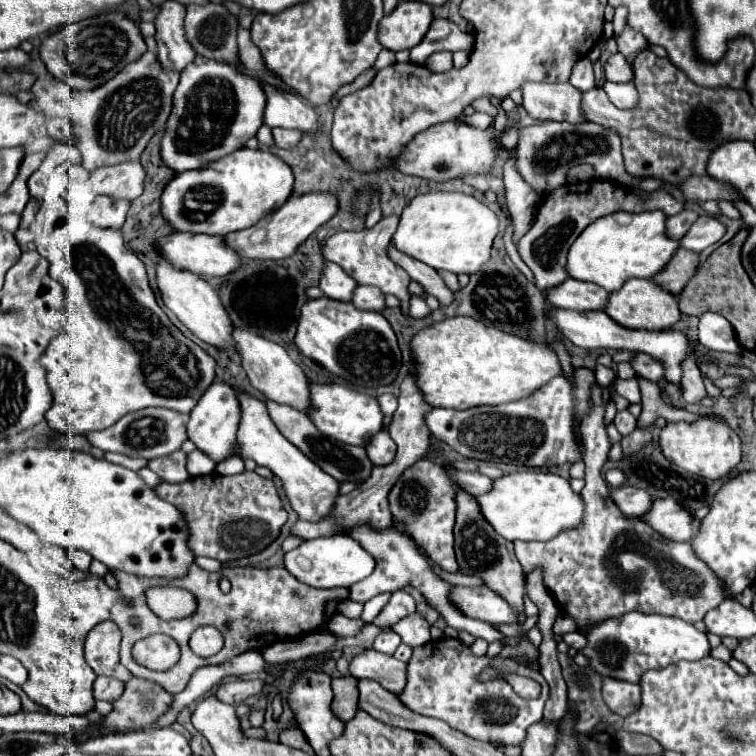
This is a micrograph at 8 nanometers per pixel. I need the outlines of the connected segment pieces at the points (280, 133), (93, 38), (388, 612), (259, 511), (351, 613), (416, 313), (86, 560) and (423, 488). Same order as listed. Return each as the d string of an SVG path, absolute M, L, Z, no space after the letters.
M272 129L272 135L274 135L274 145L280 147L280 149L292 149L298 145L300 141L300 133L296 133L296 129Z
M106 11L80 23L68 23L56 33L42 39L40 59L52 77L64 81L68 87L96 89L110 81L120 69L136 61L146 51L146 43L140 35L140 27L126 17L124 11Z
M394 591L388 605L378 613L378 617L372 623L382 627L382 629L388 629L394 623L398 623L402 617L406 617L414 611L416 611L416 605L414 605L412 595L406 591Z
M254 471L230 477L210 473L208 477L192 477L176 485L160 483L152 491L182 513L188 529L188 547L196 555L212 557L220 563L262 551L278 537L286 523L286 511L282 509L272 479L264 479Z
M346 599L346 601L342 601L342 605L338 605L338 613L344 617L350 617L350 619L356 619L362 613L362 603L354 603L354 601Z
M412 295L412 303L410 303L410 315L416 319L424 319L432 313L432 309L426 305L426 301L422 301L420 297Z
M70 549L70 551L68 551L68 557L72 559L72 563L74 563L80 571L88 571L92 557L90 557L86 551L76 551L76 549Z
M420 459L414 465L410 465L394 483L388 503L392 517L398 521L404 521L412 537L426 549L428 557L438 563L444 571L456 573L458 563L454 555L454 517L456 517L456 491L450 483L450 477L446 475L444 467L438 463L432 463L428 459Z

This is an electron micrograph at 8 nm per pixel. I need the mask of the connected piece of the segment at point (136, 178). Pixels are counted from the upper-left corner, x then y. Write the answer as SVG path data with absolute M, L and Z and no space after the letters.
M126 161L120 165L108 165L92 171L90 183L96 195L108 195L112 199L134 201L144 191L146 171L140 161Z

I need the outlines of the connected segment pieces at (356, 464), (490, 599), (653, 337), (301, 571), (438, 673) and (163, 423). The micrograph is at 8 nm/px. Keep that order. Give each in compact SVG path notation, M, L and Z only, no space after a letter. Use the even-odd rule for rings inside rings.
M264 401L270 419L274 421L274 425L278 427L278 431L290 441L294 443L300 451L306 453L308 459L312 459L322 471L326 471L328 475L332 475L336 481L366 481L370 477L372 471L372 461L368 461L368 455L364 453L364 447L354 447L354 445L344 445L342 441L324 437L314 425L312 421L308 421L306 413L300 413L298 409L290 407L290 405L282 405L276 401Z
M480 585L480 587L454 587L450 597L452 597L452 605L456 605L456 609L460 609L460 613L464 613L472 619L480 619L490 625L518 623L518 617L510 609L510 605L484 585Z
M548 311L546 313L550 321L554 321L554 325L558 327L558 331L572 341L578 347L584 349L614 349L614 351L632 351L632 353L646 353L650 355L654 361L662 363L664 367L664 379L668 383L680 383L682 379L682 363L692 357L698 365L704 361L708 363L716 363L714 357L702 357L696 351L694 341L684 333L684 331L676 331L676 329L666 329L666 331L638 331L638 329L628 329L618 325L610 315L606 315L604 311L588 311L588 313L576 313L576 311Z
M318 537L318 539L308 539L300 543L296 549L288 551L284 555L284 565L298 581L310 587L334 589L334 587L350 587L366 579L374 571L376 561L352 537Z
M444 637L412 649L412 657L406 663L406 687L402 689L398 699L410 711L418 715L442 719L452 729L472 739L506 747L506 745L522 745L526 737L526 729L542 719L542 709L548 699L548 683L542 677L542 673L518 665L512 659L504 659L500 655L476 657L470 651L470 647L460 639ZM488 665L498 667L500 671L510 671L536 679L542 685L540 697L522 699L514 693L514 689L504 679L494 679L488 683L478 681L478 673Z
M146 407L124 415L116 425L108 429L86 433L86 439L102 451L114 451L128 457L140 457L140 459L154 459L154 457L170 455L180 449L180 445L186 441L186 433L184 433L186 423L188 423L188 415L184 413L164 409L164 407Z

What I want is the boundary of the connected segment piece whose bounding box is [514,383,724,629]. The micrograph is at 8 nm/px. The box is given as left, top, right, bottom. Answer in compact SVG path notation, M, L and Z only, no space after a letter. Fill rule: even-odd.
M594 383L590 389L590 401L592 407L580 423L586 465L586 485L580 491L584 501L584 519L578 527L566 529L546 543L516 541L516 557L524 573L530 573L536 567L544 569L546 587L558 607L576 617L578 629L634 609L640 613L672 615L696 623L704 613L724 601L724 589L720 589L720 581L708 573L708 567L696 561L690 543L666 545L664 537L656 537L656 533L652 533L652 529L642 521L636 521L636 517L624 517L624 513L612 505L612 499L608 497L610 489L600 477L600 469L604 461L608 461L608 451L612 447L604 425L608 389ZM656 547L662 547L662 551L658 553Z

